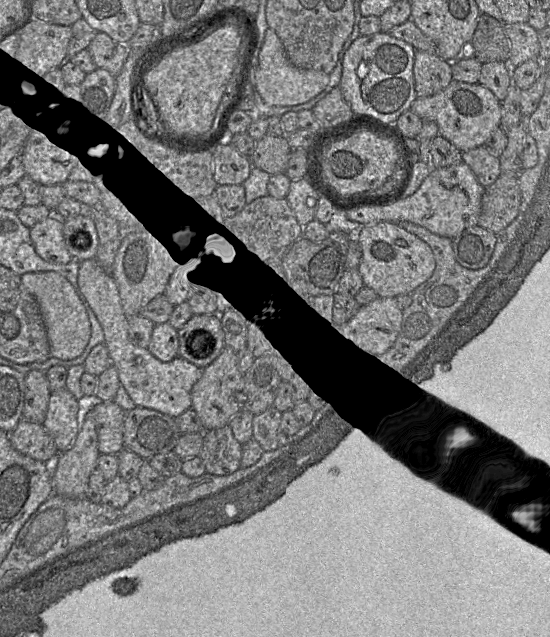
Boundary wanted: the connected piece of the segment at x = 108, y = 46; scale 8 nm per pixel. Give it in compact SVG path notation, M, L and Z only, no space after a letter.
M97 32L87 50L97 68L107 70L116 77L129 54L127 44L114 41L104 32Z

